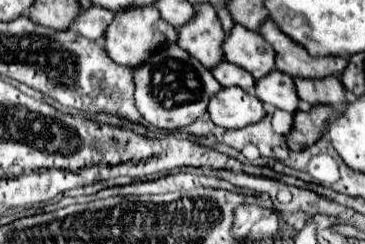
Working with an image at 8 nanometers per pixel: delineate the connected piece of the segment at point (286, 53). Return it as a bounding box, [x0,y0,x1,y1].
[258,19,346,79]

